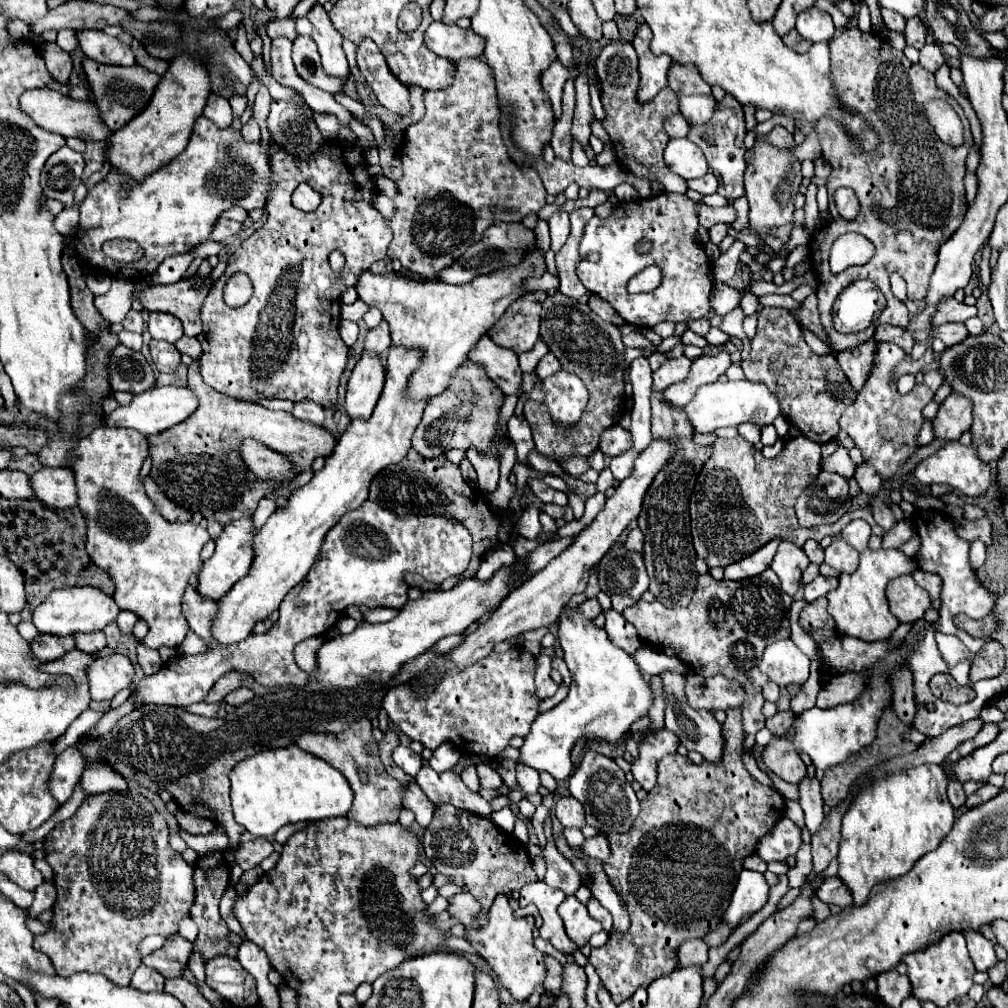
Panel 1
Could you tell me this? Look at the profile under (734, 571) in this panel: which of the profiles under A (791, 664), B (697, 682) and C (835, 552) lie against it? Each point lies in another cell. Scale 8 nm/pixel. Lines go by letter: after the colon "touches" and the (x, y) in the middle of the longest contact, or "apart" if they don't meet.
A: apart
B: apart
C: apart

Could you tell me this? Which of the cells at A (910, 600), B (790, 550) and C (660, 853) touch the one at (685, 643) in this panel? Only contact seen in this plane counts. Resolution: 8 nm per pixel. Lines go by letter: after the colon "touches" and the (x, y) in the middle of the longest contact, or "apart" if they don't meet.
A: apart
B: touches (780, 582)
C: touches (741, 720)

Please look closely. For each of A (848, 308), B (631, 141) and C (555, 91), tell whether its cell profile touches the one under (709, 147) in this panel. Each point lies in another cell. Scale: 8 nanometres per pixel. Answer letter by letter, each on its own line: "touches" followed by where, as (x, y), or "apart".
A: apart
B: apart
C: apart

